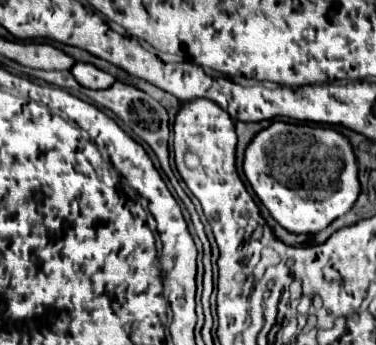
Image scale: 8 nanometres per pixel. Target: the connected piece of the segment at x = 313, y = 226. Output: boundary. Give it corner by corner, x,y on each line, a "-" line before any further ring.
275,120
247,144
243,172
273,220
293,234
317,234
347,214
359,192
359,166
351,140
335,128

